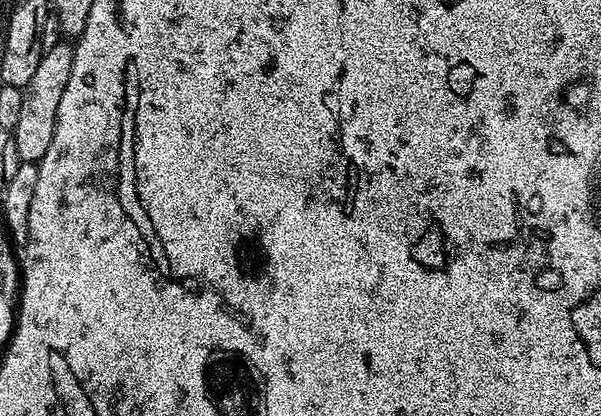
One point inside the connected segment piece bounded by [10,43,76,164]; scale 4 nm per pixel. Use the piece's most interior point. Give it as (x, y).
(41, 96)

